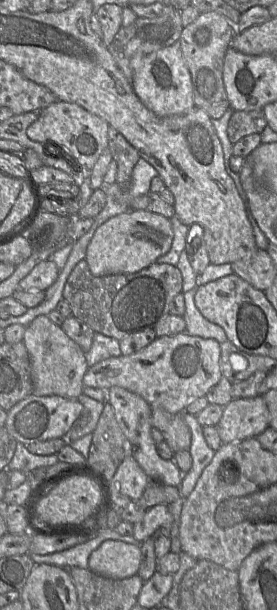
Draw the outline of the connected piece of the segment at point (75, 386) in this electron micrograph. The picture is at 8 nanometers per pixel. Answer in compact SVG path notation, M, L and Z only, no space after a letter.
M47 315L37 316L26 326L22 342L29 353L33 394L78 399L83 393L83 377L88 370L85 352Z

